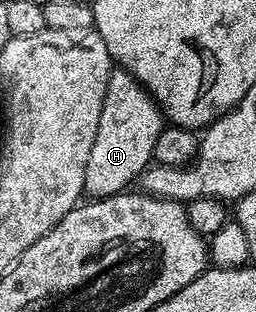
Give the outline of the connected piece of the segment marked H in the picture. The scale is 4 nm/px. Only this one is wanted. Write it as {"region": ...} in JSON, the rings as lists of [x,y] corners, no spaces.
{"region":[[[111,69],[108,92],[104,92],[104,108],[100,108],[100,128],[96,128],[96,141],[88,155],[88,168],[84,172],[84,191],[91,199],[110,198],[121,194],[141,179],[151,165],[156,136],[164,128],[162,107],[148,91],[126,70]]]}

